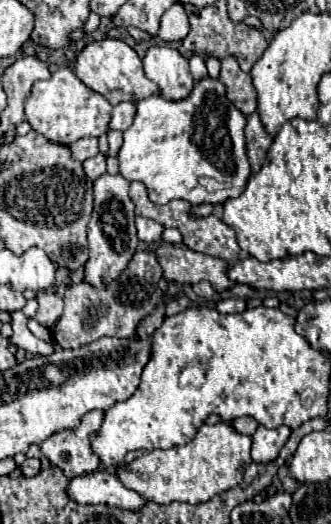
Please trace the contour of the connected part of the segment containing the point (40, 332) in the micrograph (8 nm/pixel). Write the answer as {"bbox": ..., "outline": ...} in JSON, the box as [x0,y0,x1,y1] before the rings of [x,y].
{"bbox":[28,319,56,347],"outline":[[[30,319],[30,321],[28,321],[28,329],[30,329],[38,339],[42,339],[42,341],[50,343],[52,347],[56,347],[56,341],[52,339],[52,331],[50,331],[50,329],[42,327],[42,325],[40,325],[40,323],[36,323],[34,319]]]}

